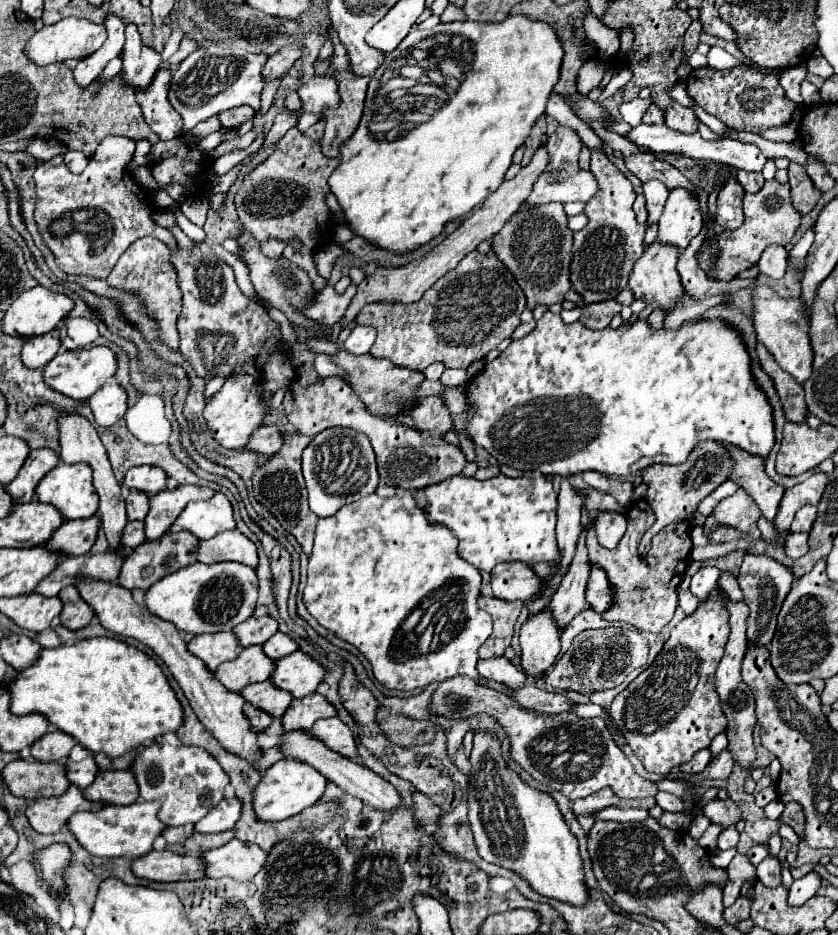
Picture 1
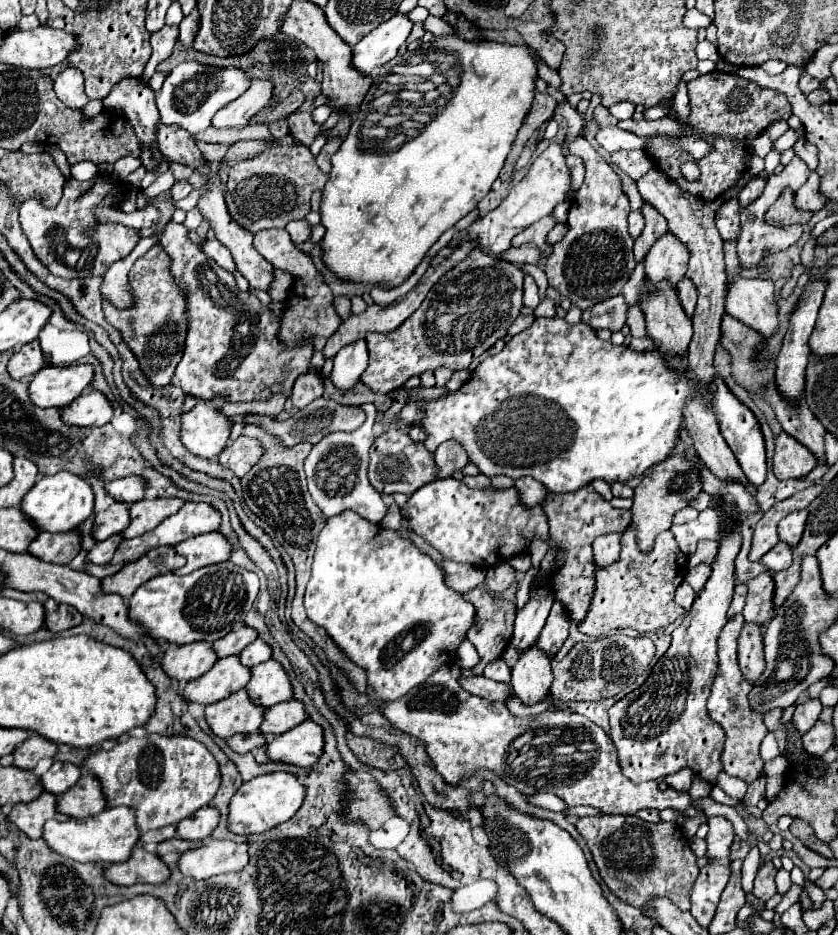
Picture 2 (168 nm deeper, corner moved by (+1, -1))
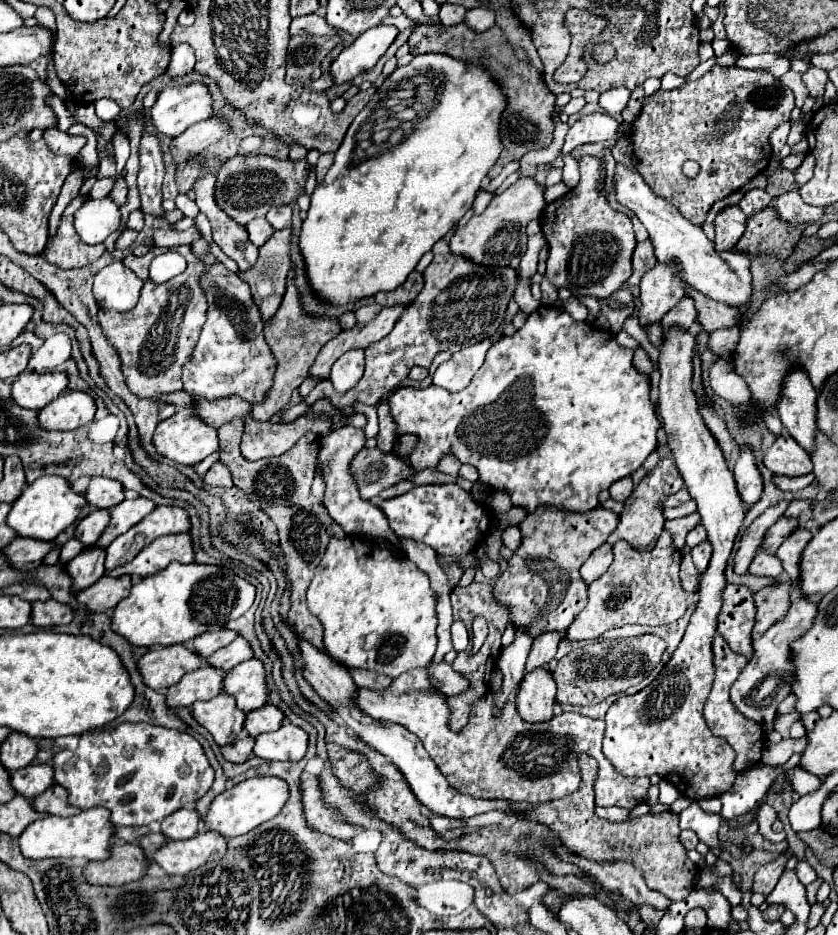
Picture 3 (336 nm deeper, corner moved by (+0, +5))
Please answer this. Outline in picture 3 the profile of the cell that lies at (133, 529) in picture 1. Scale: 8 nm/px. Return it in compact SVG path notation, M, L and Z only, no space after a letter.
M86 549L66 563L66 573L72 577L74 593L94 585L104 575L104 549Z

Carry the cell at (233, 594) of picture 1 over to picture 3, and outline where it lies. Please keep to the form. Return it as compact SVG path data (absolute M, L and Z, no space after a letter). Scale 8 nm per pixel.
M170 563L166 569L140 579L138 583L134 583L130 597L126 597L124 601L120 601L114 607L114 615L112 615L112 631L126 637L126 641L130 641L130 645L134 647L154 647L154 645L178 645L178 643L190 643L194 637L216 629L216 627L224 627L226 621L230 619L238 619L240 615L244 615L252 603L254 603L254 595L256 589L254 585L250 585L248 581L244 581L242 577L238 577L232 569L228 567L220 567L220 565L196 565L196 563Z

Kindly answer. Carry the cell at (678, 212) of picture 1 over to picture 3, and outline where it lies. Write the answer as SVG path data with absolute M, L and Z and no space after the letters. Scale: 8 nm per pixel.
M656 265L640 283L640 327L646 329L652 323L660 323L662 317L684 297L684 281L674 275L674 267Z

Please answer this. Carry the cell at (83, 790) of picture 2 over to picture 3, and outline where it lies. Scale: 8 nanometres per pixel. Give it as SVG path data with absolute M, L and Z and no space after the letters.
M54 785L54 787L46 789L42 795L34 797L32 805L40 813L50 813L50 815L58 815L58 817L70 817L70 815L78 813L76 807L68 805L66 789L62 789L60 785Z

